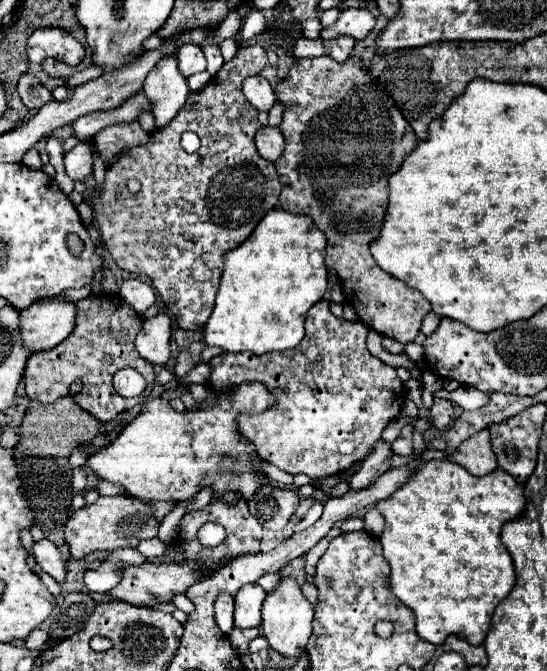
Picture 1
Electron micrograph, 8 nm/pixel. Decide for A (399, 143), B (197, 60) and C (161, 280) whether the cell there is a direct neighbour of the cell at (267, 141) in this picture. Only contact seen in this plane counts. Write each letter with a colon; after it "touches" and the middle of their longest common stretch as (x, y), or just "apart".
A: touches (284, 143)
B: apart
C: touches (258, 149)

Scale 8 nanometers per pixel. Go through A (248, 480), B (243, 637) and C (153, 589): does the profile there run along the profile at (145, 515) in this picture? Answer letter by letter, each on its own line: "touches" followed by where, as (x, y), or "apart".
A: touches (151, 500)
B: apart
C: apart

